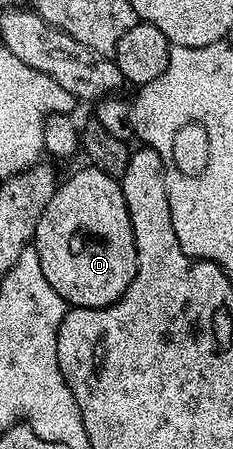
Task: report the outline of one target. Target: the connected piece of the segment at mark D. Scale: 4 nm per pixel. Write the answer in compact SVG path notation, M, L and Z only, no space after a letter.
M95 168L80 170L57 185L34 239L50 288L69 307L97 310L114 304L136 275L136 245L124 193L117 179Z

